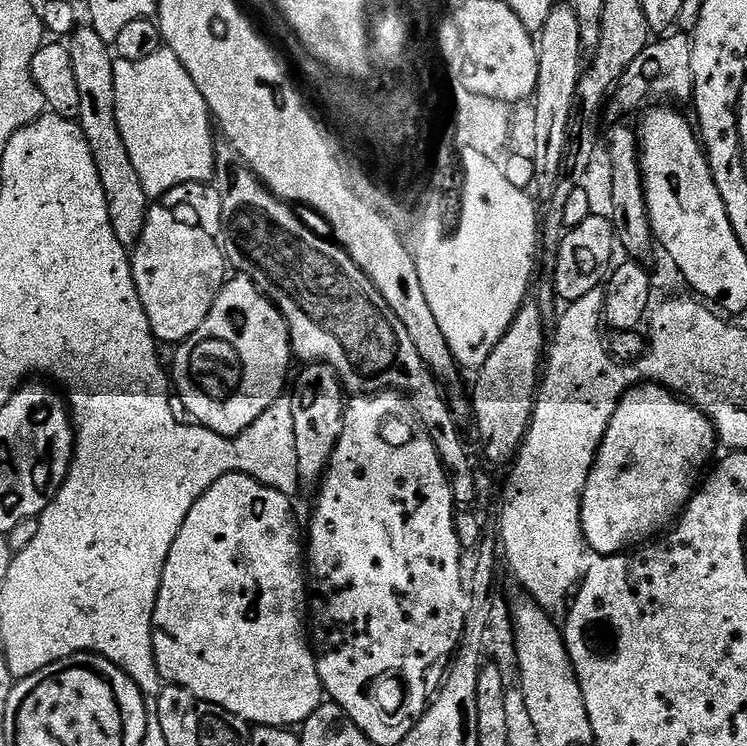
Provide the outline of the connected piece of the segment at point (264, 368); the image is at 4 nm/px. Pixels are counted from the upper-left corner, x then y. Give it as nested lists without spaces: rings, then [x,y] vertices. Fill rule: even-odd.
[[[239,274],[233,275],[231,279],[225,283],[224,289],[218,294],[218,298],[206,318],[206,322],[202,322],[202,326],[198,326],[198,330],[194,330],[194,334],[190,334],[190,338],[181,340],[175,352],[176,361],[173,362],[172,368],[170,364],[170,376],[174,381],[175,391],[176,388],[180,391],[180,400],[184,403],[185,410],[192,415],[189,417],[191,417],[195,423],[199,424],[201,428],[209,428],[210,431],[229,438],[240,436],[251,424],[258,422],[258,418],[262,418],[262,414],[271,407],[275,400],[280,399],[282,393],[285,391],[284,379],[287,378],[288,371],[291,370],[292,364],[294,365],[292,333],[288,331],[288,324],[284,320],[284,316],[276,309],[275,304],[260,291],[258,285],[253,282],[250,277]]]

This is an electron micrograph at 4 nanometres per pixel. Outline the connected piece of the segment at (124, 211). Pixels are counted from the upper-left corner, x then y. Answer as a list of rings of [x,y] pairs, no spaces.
[[[90,26],[77,27],[69,37],[71,61],[74,65],[74,76],[78,83],[79,117],[78,123],[87,139],[87,144],[94,154],[98,166],[99,180],[108,196],[108,213],[115,237],[124,247],[132,248],[139,243],[142,230],[148,221],[150,197],[142,186],[142,180],[134,169],[126,150],[125,140],[119,130],[116,112],[116,90],[114,86],[114,56],[111,47]]]

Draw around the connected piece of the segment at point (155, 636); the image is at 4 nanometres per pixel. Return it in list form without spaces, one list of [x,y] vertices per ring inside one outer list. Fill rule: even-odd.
[[[228,472],[214,481],[200,495],[198,502],[192,504],[188,517],[180,527],[178,538],[174,538],[174,546],[170,546],[166,566],[162,570],[156,609],[152,615],[152,649],[161,681],[177,688],[185,688],[193,696],[218,706],[225,714],[237,721],[249,720],[249,725],[265,728],[291,729],[293,726],[303,725],[304,721],[310,718],[310,714],[318,710],[318,706],[326,696],[316,669],[316,654],[310,643],[309,633],[306,631],[306,605],[310,600],[306,591],[306,552],[302,547],[301,529],[300,532],[296,529],[296,516],[292,513],[292,503],[293,501],[286,494],[261,484],[254,477],[246,476],[242,472]]]

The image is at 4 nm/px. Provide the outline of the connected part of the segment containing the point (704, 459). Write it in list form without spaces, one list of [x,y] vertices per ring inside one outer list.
[[[641,383],[632,388],[621,398],[614,418],[610,418],[610,426],[596,451],[596,461],[586,482],[582,500],[585,545],[591,551],[593,548],[597,557],[607,556],[609,552],[656,531],[665,520],[670,520],[673,512],[683,513],[697,491],[700,471],[709,467],[708,459],[715,454],[716,448],[716,427],[695,404],[655,383]]]

